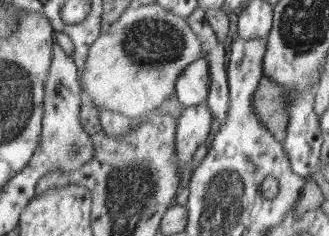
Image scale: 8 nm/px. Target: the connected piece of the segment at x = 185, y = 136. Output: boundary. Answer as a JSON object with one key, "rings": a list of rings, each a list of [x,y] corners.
{"rings":[[[206,102],[183,109],[176,136],[176,165],[182,167],[200,145],[206,143],[212,121],[212,113]]]}

